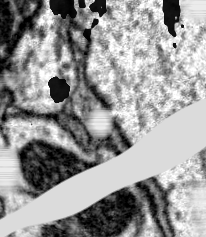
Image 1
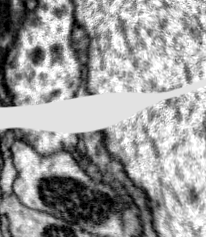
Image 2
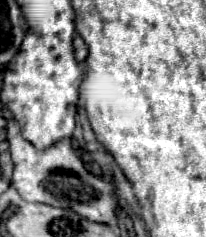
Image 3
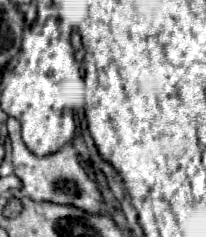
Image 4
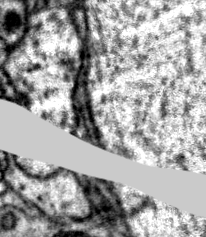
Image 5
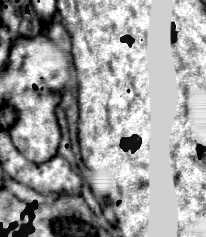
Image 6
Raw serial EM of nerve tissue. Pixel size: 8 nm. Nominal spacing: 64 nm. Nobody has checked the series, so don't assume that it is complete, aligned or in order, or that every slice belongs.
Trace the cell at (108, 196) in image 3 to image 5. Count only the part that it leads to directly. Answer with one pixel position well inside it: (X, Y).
(57, 196)

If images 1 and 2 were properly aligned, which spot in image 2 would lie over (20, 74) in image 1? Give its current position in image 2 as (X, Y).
(25, 75)

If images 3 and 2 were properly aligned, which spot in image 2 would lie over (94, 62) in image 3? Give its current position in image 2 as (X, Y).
(91, 50)

